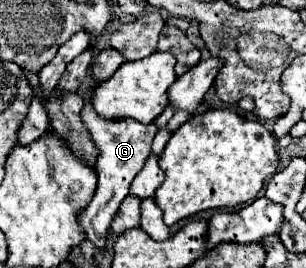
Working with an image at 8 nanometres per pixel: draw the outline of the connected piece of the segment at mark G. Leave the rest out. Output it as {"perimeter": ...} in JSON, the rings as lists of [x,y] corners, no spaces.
{"perimeter":[[[92,90],[88,92],[88,96],[84,100],[86,104],[84,104],[82,120],[84,120],[86,128],[92,134],[92,140],[96,142],[96,148],[100,150],[100,156],[96,160],[98,188],[96,188],[96,194],[90,200],[88,208],[84,208],[84,212],[80,212],[78,222],[80,222],[82,230],[84,230],[84,236],[98,250],[104,252],[110,222],[112,222],[116,210],[120,208],[122,200],[128,196],[134,176],[142,170],[146,158],[150,156],[150,146],[152,146],[152,140],[156,136],[156,126],[154,124],[136,124],[134,120],[100,120],[100,116],[96,116],[96,112],[92,112],[90,96],[92,96]]]}

